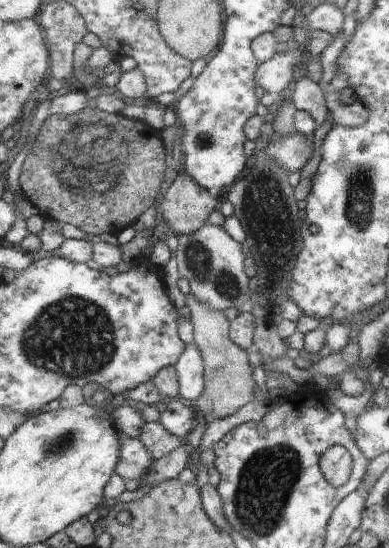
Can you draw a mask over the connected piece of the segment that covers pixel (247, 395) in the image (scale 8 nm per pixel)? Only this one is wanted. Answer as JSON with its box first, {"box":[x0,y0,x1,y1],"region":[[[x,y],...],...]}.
{"box":[186,294,254,420],"region":[[[189,294],[186,304],[190,307],[191,318],[195,327],[195,342],[201,349],[205,361],[205,391],[203,400],[196,403],[196,409],[200,419],[218,420],[228,417],[242,409],[244,405],[254,399],[254,377],[252,377],[252,365],[250,357],[245,349],[234,343],[230,335],[231,321],[226,319],[224,312],[211,310],[205,304],[200,303],[196,297]]]}

